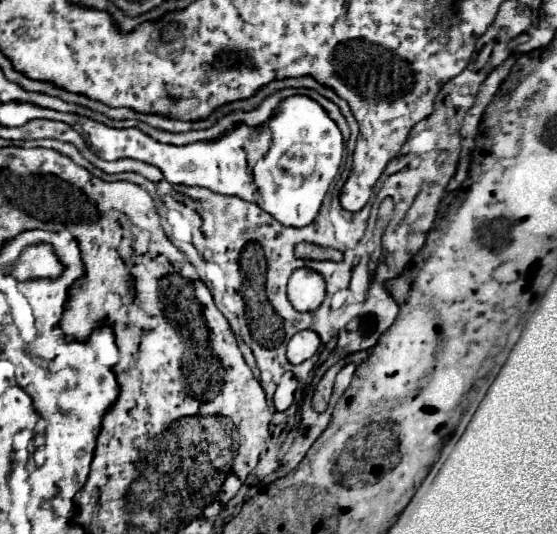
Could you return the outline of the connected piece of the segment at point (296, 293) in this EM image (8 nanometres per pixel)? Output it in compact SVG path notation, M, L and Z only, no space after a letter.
M296 269L288 281L288 301L296 311L314 311L326 295L326 283L312 269Z

